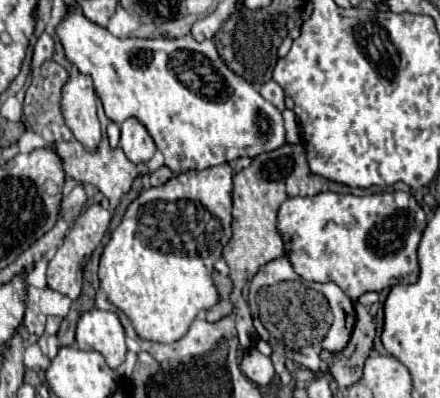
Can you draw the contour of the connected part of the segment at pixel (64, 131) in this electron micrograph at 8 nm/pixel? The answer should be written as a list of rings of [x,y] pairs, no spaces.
[[[47,60],[35,74],[33,80],[25,92],[25,120],[27,124],[33,128],[33,132],[37,132],[47,144],[57,144],[63,140],[71,140],[71,128],[65,124],[61,106],[59,106],[59,98],[61,98],[61,90],[63,90],[63,82],[67,82],[69,74],[63,66],[55,64],[53,60]]]

